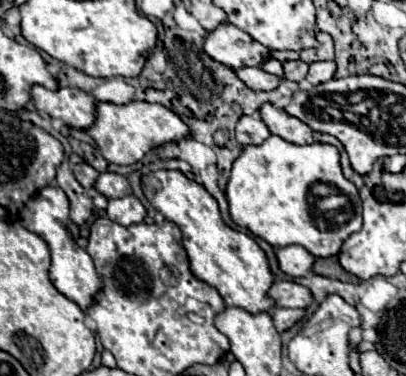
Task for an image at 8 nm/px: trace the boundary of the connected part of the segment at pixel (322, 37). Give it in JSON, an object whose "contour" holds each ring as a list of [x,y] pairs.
{"contour":[[[317,31],[317,41],[319,41],[319,47],[317,47],[317,57],[321,61],[333,61],[335,53],[333,53],[333,39],[331,35],[323,33],[323,31]]]}

